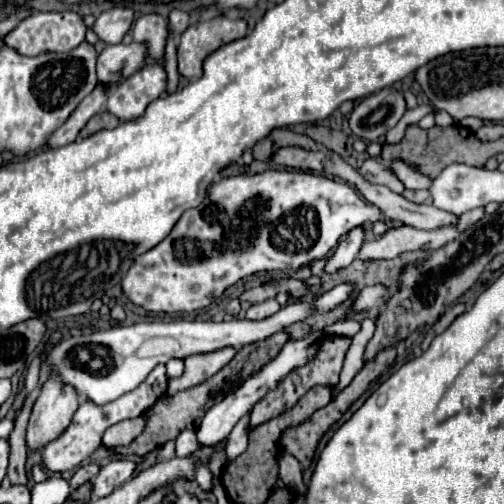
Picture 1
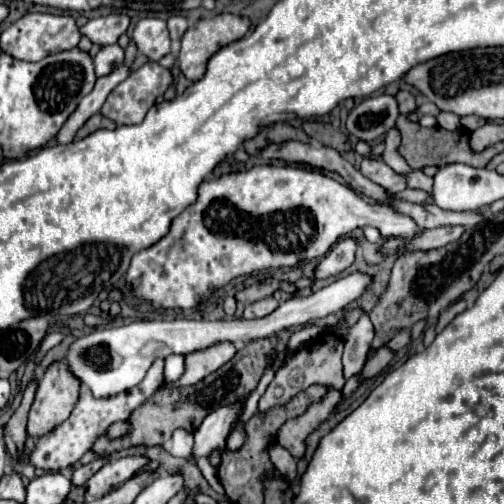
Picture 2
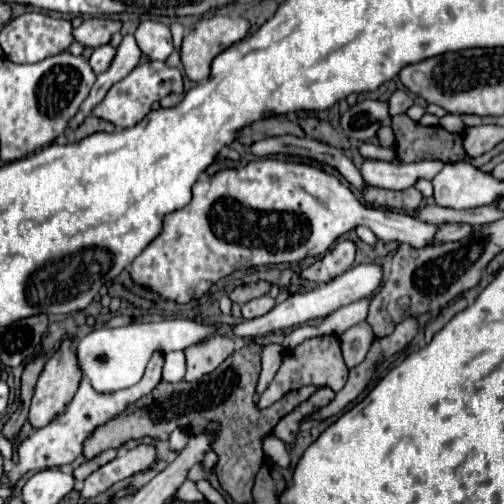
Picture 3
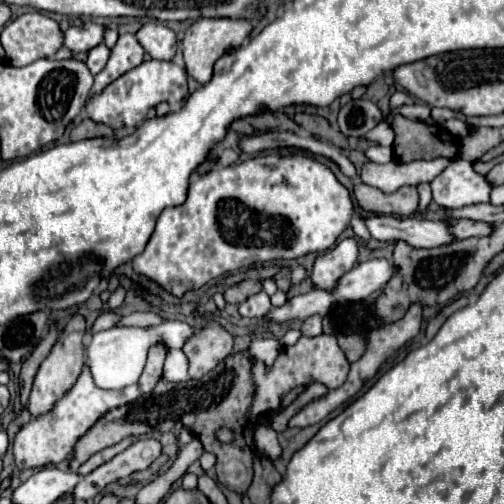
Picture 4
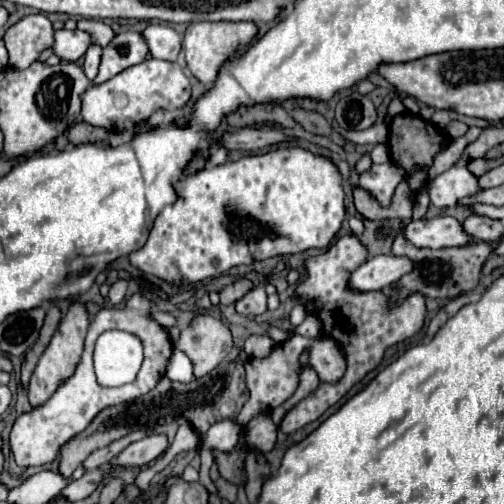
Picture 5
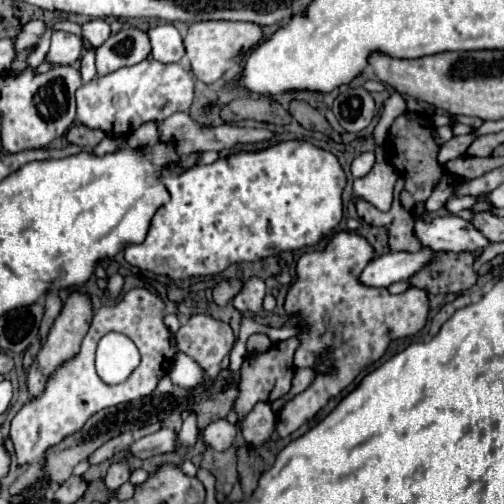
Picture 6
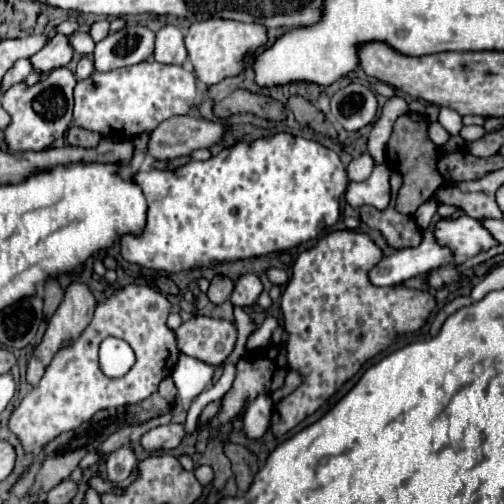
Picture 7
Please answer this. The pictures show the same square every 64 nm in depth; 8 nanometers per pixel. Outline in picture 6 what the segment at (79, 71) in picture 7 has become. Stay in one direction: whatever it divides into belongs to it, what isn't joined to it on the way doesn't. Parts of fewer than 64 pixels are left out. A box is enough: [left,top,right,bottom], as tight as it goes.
[80,48,96,82]

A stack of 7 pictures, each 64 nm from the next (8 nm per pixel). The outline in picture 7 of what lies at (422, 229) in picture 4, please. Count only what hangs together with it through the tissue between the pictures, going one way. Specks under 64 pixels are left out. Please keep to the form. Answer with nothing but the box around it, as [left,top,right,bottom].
[434,216,498,262]

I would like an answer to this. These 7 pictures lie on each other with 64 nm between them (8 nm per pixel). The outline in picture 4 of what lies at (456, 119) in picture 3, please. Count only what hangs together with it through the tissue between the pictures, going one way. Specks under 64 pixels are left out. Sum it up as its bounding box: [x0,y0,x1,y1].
[444,120,470,138]

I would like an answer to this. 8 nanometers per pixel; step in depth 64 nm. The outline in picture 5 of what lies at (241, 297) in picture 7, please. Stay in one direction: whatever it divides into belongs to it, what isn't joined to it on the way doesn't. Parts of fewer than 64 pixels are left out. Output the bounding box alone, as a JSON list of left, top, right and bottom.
[236,284,266,316]

